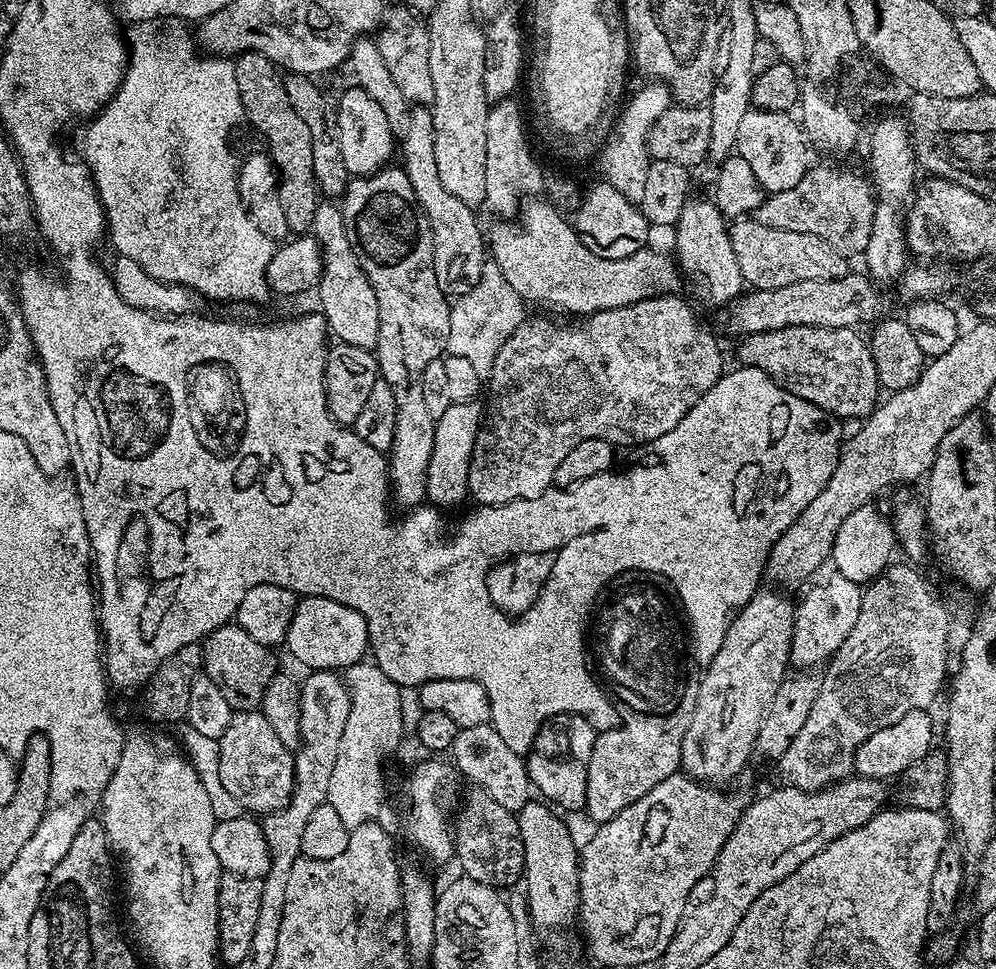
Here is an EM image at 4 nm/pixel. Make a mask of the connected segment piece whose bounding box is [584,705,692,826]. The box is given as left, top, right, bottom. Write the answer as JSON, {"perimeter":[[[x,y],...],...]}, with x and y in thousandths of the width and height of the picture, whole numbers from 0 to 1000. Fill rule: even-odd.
{"perimeter":[[[692,728],[681,729],[672,739],[663,743],[653,744],[641,741],[626,741],[624,746],[616,751],[607,751],[601,756],[592,774],[592,782],[588,785],[588,828],[586,834],[595,846],[595,851],[607,850],[616,844],[629,832],[640,827],[645,819],[649,819],[661,811],[669,803],[673,803],[683,793],[683,779],[685,778],[685,762],[689,757],[689,749],[693,745],[695,736]]]}

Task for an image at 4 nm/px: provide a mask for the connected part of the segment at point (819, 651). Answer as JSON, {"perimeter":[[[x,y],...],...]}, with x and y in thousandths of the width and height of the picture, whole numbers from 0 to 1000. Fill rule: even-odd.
{"perimeter":[[[835,592],[824,603],[816,602],[811,612],[799,623],[797,654],[795,655],[795,675],[793,685],[799,691],[815,691],[818,685],[826,686],[849,663],[861,634],[865,630],[867,612],[864,604],[844,592]]]}

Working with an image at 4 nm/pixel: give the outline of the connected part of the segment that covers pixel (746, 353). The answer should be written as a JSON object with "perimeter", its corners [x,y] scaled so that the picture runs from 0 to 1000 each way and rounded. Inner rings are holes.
{"perimeter":[[[809,335],[756,343],[746,348],[743,367],[747,372],[744,373],[765,381],[774,392],[792,397],[807,396],[807,413],[828,426],[870,431],[879,424],[886,401],[872,352],[868,348],[866,351],[861,344],[859,338]]]}

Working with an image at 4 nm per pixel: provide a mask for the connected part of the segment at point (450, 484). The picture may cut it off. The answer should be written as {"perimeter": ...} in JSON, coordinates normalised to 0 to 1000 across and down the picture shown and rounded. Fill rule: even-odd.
{"perimeter":[[[474,415],[453,416],[445,427],[437,430],[436,462],[432,464],[432,479],[428,485],[428,506],[429,515],[443,525],[450,524],[453,520],[462,520],[470,512],[470,482],[480,445],[480,425],[478,429],[477,419],[478,417]]]}

